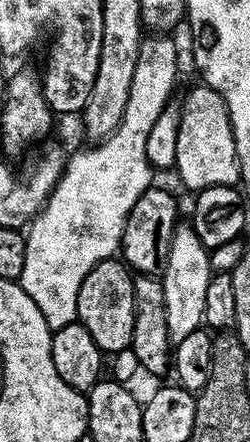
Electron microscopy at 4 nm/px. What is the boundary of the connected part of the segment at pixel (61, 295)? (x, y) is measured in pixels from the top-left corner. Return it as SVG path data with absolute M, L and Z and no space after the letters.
M150 35L143 40L124 119L120 119L113 135L97 147L75 157L73 154L67 160L66 171L50 192L42 212L35 215L25 230L26 258L20 284L32 303L40 307L40 315L44 315L44 323L52 331L77 322L76 299L84 275L96 263L111 260L121 250L124 223L132 207L136 207L136 199L151 188L148 134L171 104L170 96L178 81L178 45L172 38Z

